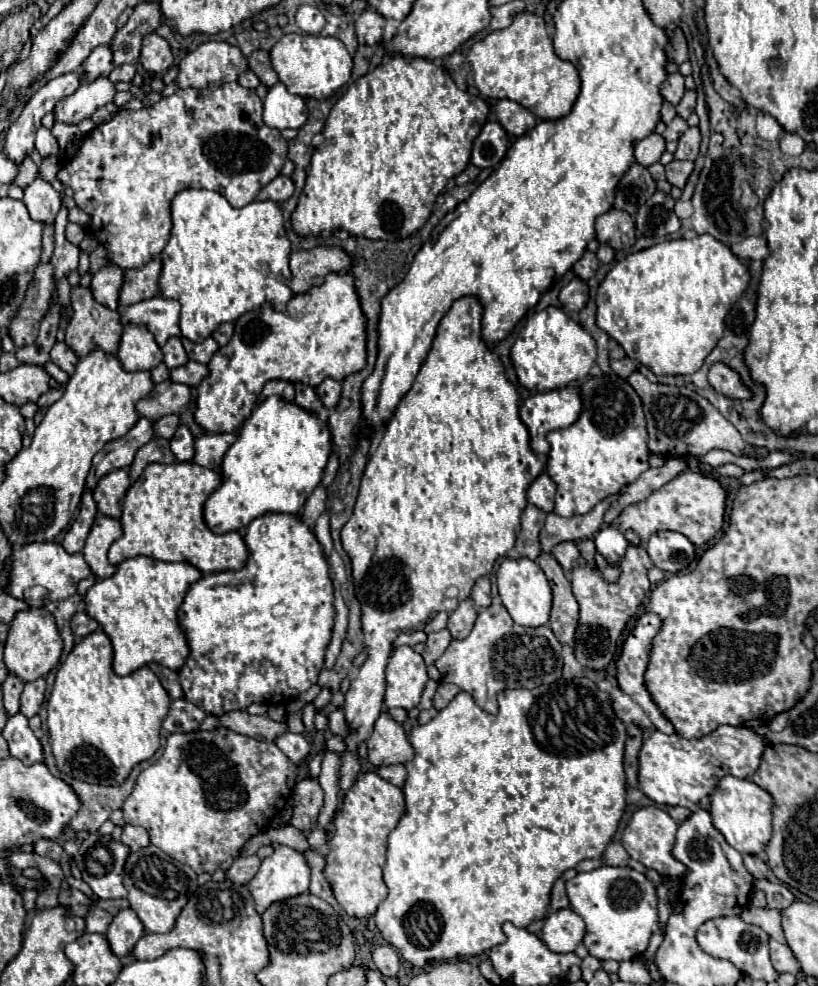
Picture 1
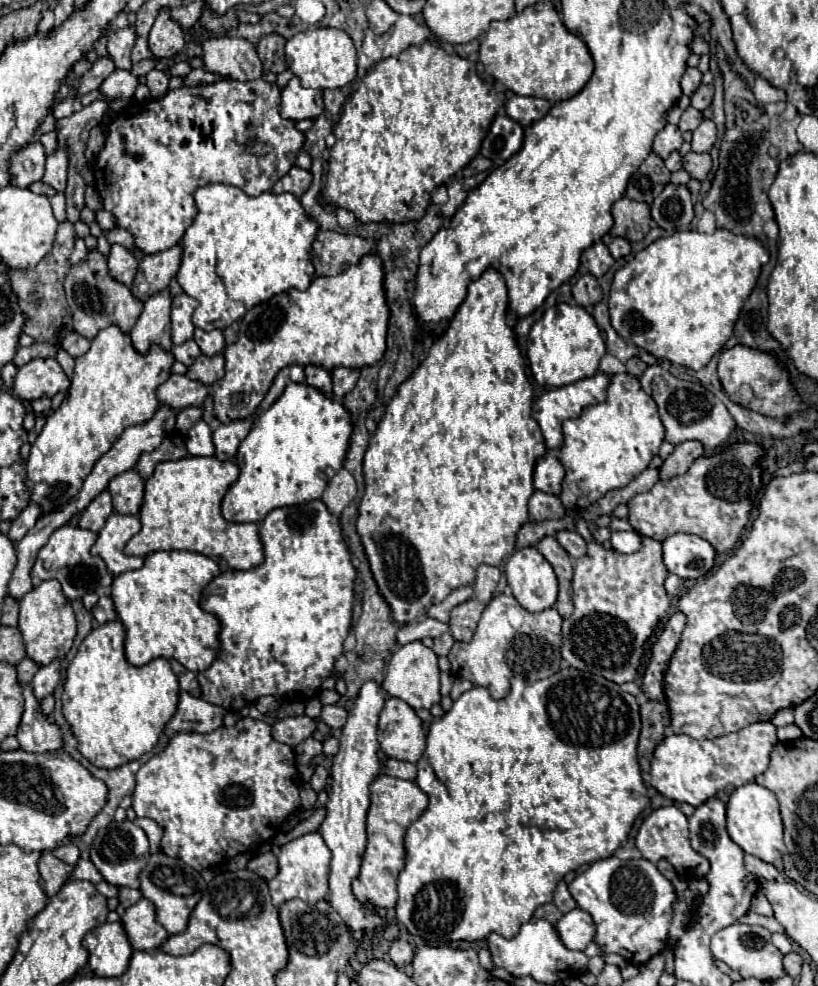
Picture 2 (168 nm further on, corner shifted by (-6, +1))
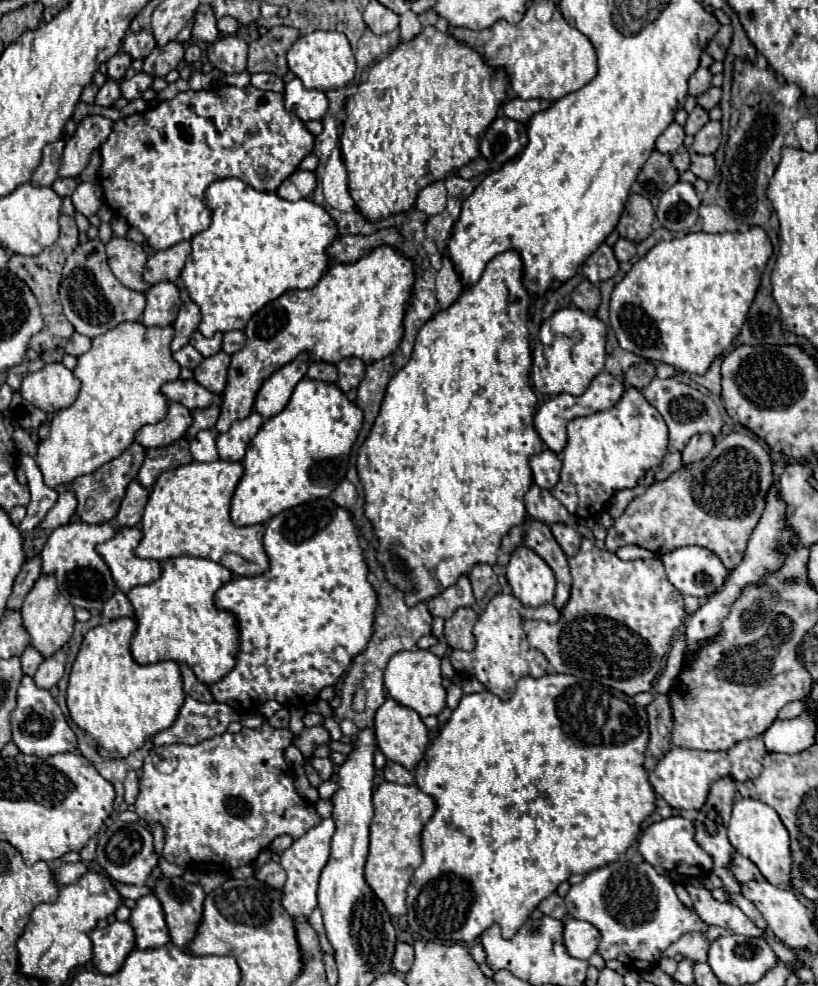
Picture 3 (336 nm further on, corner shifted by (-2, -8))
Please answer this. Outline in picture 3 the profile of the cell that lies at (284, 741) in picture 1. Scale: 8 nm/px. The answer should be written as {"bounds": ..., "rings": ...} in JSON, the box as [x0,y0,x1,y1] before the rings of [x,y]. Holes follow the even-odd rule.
{"bounds":[308,758,332,780],"rings":[[[308,758],[308,762],[310,762],[310,766],[320,774],[320,778],[322,780],[328,780],[330,778],[330,774],[332,774],[332,760],[330,758]]]}

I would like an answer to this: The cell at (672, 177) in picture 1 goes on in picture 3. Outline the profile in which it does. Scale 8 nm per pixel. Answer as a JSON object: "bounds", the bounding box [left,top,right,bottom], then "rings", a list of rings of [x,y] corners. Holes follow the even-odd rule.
{"bounds":[690,154,716,182],"rings":[[[690,154],[690,172],[696,174],[696,178],[702,178],[704,182],[710,182],[716,174],[716,164],[714,156],[700,156],[700,154]]]}

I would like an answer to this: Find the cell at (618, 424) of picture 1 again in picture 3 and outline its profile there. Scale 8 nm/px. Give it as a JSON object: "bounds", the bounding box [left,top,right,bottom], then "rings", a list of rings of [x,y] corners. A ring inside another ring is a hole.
{"bounds":[552,386,668,518],"rings":[[[628,386],[610,410],[568,422],[568,444],[562,450],[560,482],[552,488],[552,494],[572,516],[596,518],[618,490],[634,488],[638,478],[662,462],[666,444],[668,428],[662,416],[646,402],[640,390]]]}

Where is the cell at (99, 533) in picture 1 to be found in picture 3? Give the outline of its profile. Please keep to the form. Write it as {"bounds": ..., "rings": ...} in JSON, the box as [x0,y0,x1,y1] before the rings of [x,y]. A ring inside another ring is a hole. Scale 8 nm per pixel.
{"bounds":[96,528,160,592],"rings":[[[118,528],[116,536],[98,544],[96,550],[108,564],[116,586],[128,592],[134,586],[150,584],[160,578],[160,562],[140,560],[134,556],[134,548],[142,538],[140,528]]]}

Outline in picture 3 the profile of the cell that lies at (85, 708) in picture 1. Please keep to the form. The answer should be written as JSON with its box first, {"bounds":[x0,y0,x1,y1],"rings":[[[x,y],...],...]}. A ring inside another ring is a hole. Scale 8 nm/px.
{"bounds":[66,618,184,758],"rings":[[[118,618],[118,620],[104,622],[96,628],[92,628],[84,636],[84,642],[78,650],[78,656],[70,670],[68,692],[66,692],[66,704],[68,704],[70,718],[74,720],[74,724],[96,742],[98,754],[114,754],[114,758],[126,758],[126,754],[140,750],[144,746],[144,742],[150,740],[154,734],[170,728],[184,702],[178,664],[172,660],[156,662],[156,664],[148,664],[148,666],[136,664],[130,656],[132,632],[134,632],[132,618]]]}

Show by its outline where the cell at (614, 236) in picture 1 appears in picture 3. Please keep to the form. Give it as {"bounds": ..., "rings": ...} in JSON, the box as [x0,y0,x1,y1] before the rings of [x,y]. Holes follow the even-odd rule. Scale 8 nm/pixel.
{"bounds":[618,194,654,242],"rings":[[[632,194],[628,198],[628,204],[620,216],[620,222],[618,222],[618,234],[620,238],[628,238],[628,230],[634,228],[636,230],[636,238],[632,242],[642,242],[644,238],[650,236],[652,232],[652,222],[654,222],[654,210],[652,210],[652,204],[650,200],[638,196],[638,194]]]}

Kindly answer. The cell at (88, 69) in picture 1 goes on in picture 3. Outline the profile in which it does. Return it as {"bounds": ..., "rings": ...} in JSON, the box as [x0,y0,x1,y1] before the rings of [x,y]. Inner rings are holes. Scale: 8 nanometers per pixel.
{"bounds":[122,30,156,60],"rings":[[[140,30],[138,34],[134,32],[128,32],[122,40],[122,50],[134,60],[144,60],[152,50],[156,48],[156,40],[154,36],[148,32],[148,30]]]}

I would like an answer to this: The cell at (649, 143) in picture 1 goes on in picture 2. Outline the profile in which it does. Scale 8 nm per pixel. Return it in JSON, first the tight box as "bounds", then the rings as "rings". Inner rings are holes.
{"bounds":[654,123,684,159],"rings":[[[668,123],[654,139],[654,153],[658,153],[662,159],[666,159],[674,149],[680,149],[682,143],[684,143],[684,139],[682,139],[678,125]]]}

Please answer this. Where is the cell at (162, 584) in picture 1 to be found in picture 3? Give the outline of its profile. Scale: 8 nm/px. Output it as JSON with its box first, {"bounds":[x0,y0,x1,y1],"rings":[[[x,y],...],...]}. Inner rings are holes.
{"bounds":[128,556,238,684],"rings":[[[178,556],[164,560],[158,580],[128,592],[136,620],[130,648],[134,662],[140,666],[162,660],[188,664],[204,684],[218,682],[226,676],[236,664],[238,628],[232,614],[216,610],[214,592],[228,580],[232,580],[232,572],[206,558]]]}

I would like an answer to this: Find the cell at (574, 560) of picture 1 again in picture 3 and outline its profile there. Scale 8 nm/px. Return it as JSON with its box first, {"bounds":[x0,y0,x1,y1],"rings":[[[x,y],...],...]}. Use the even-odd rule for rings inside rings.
{"bounds":[552,524,582,558],"rings":[[[554,524],[552,526],[552,534],[554,534],[556,542],[560,544],[560,548],[564,550],[564,554],[568,558],[572,558],[574,554],[578,554],[578,546],[580,546],[582,538],[580,538],[580,534],[574,528],[570,528],[566,524]]]}

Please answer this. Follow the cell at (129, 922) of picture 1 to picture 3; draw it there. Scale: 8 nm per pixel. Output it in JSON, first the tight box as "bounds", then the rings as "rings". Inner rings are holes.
{"bounds":[130,894,170,950],"rings":[[[148,894],[142,896],[132,914],[130,914],[130,926],[134,928],[136,934],[136,948],[138,950],[150,950],[158,948],[170,942],[168,930],[166,930],[166,940],[164,940],[164,912],[156,896]]]}

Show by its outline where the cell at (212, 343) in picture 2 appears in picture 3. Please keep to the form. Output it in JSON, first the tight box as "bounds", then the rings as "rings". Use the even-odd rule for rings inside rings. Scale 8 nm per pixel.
{"bounds":[190,330,222,358],"rings":[[[196,330],[196,332],[192,334],[192,338],[190,338],[190,344],[192,344],[204,358],[208,358],[208,356],[220,352],[220,348],[222,348],[222,334],[218,332],[218,334],[214,334],[212,338],[204,338],[204,336]]]}

